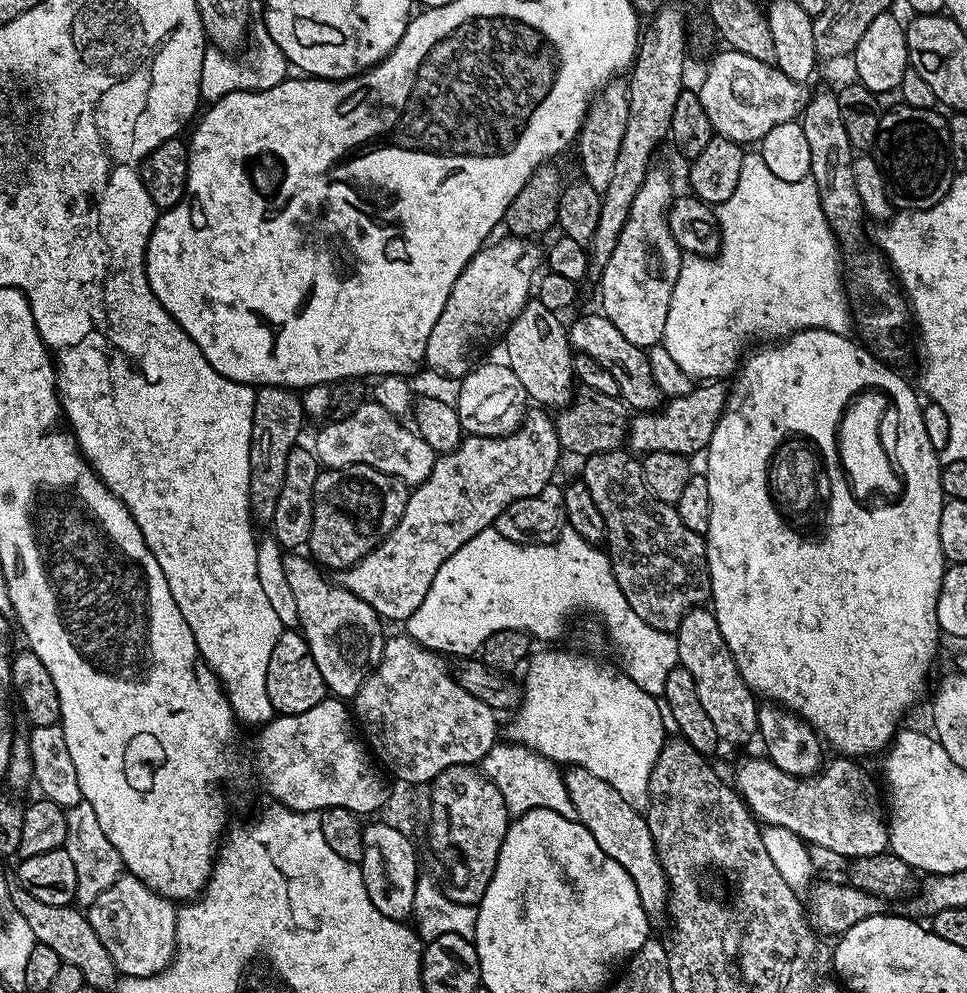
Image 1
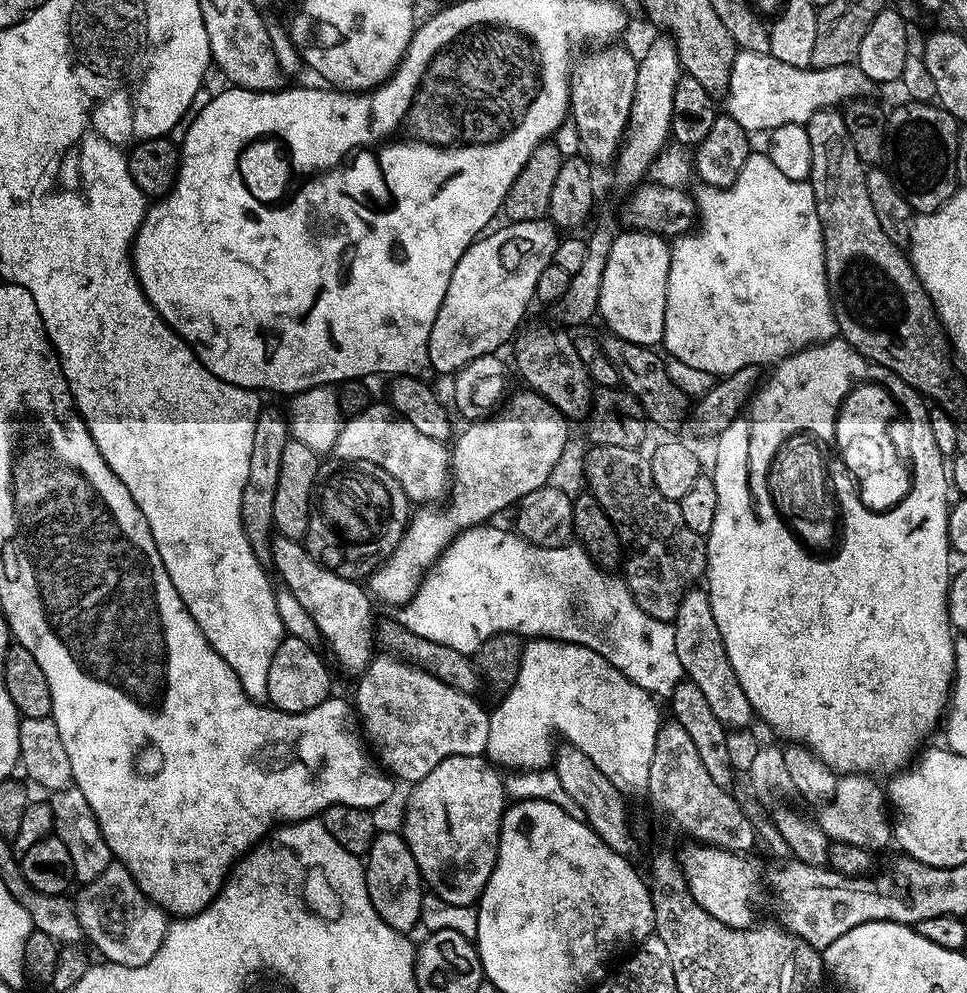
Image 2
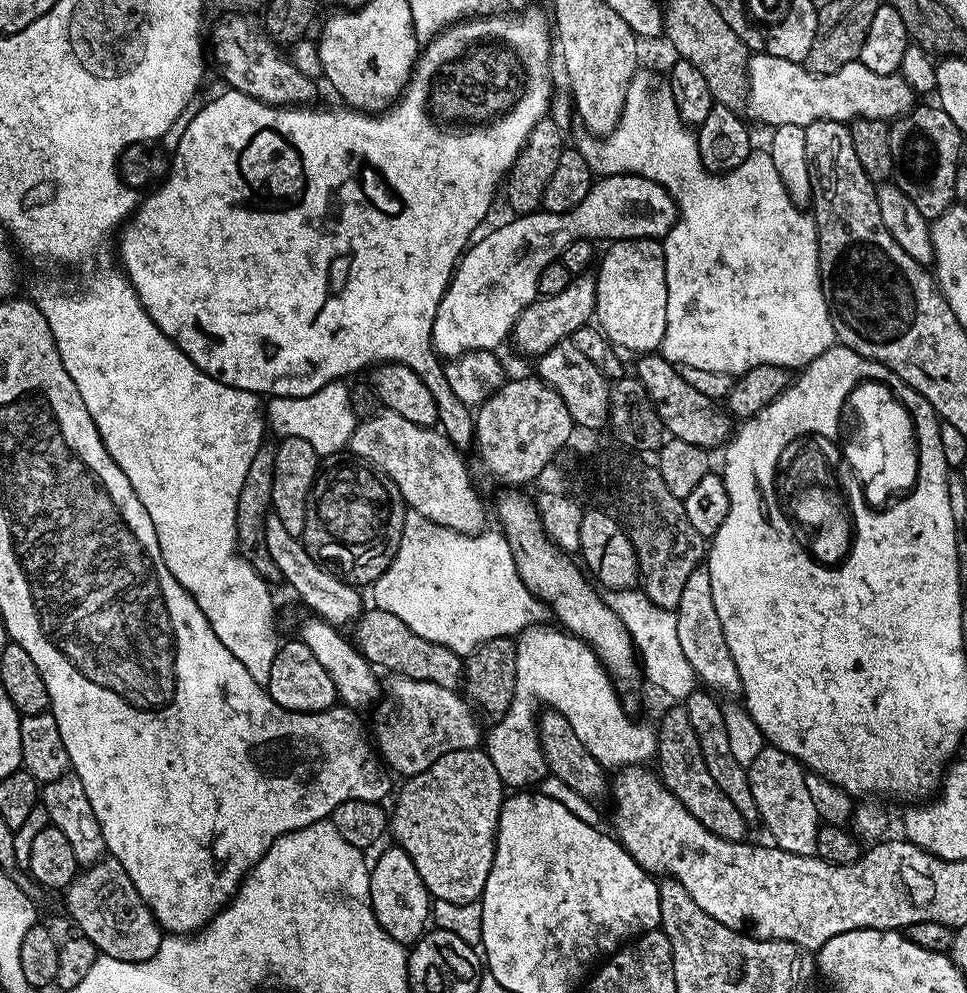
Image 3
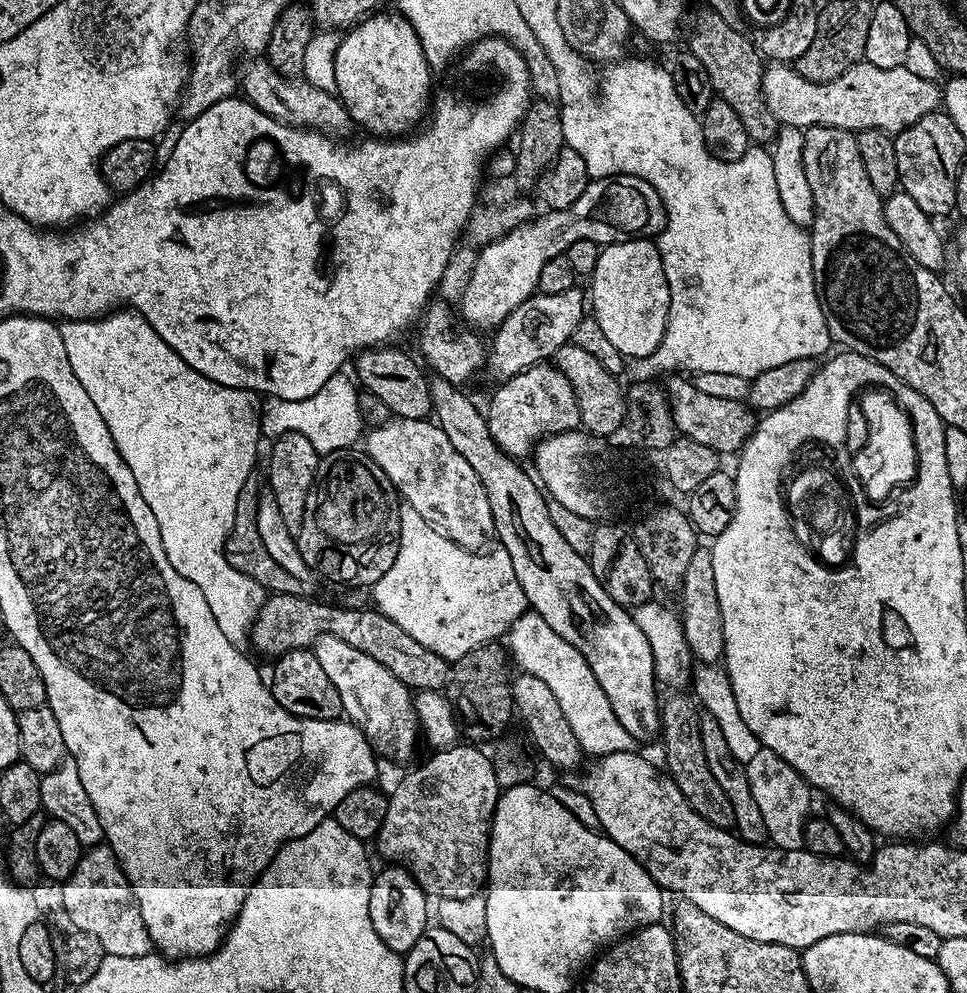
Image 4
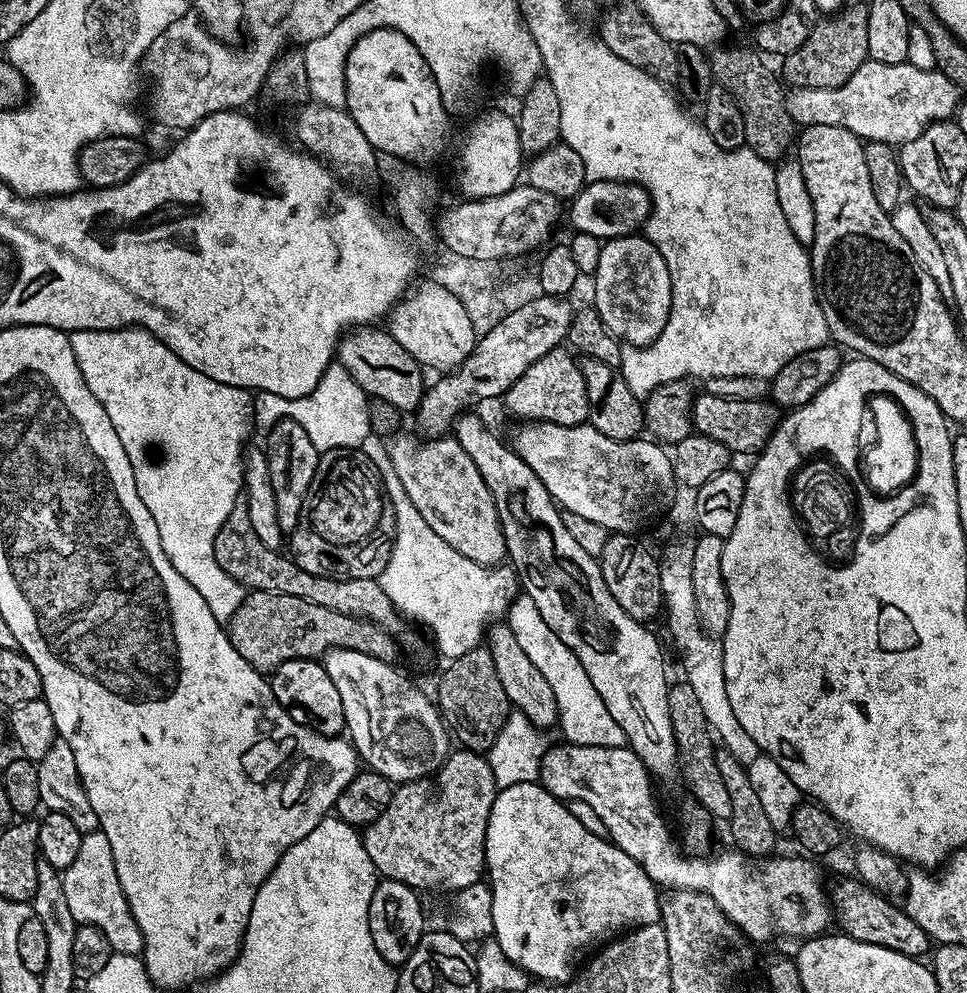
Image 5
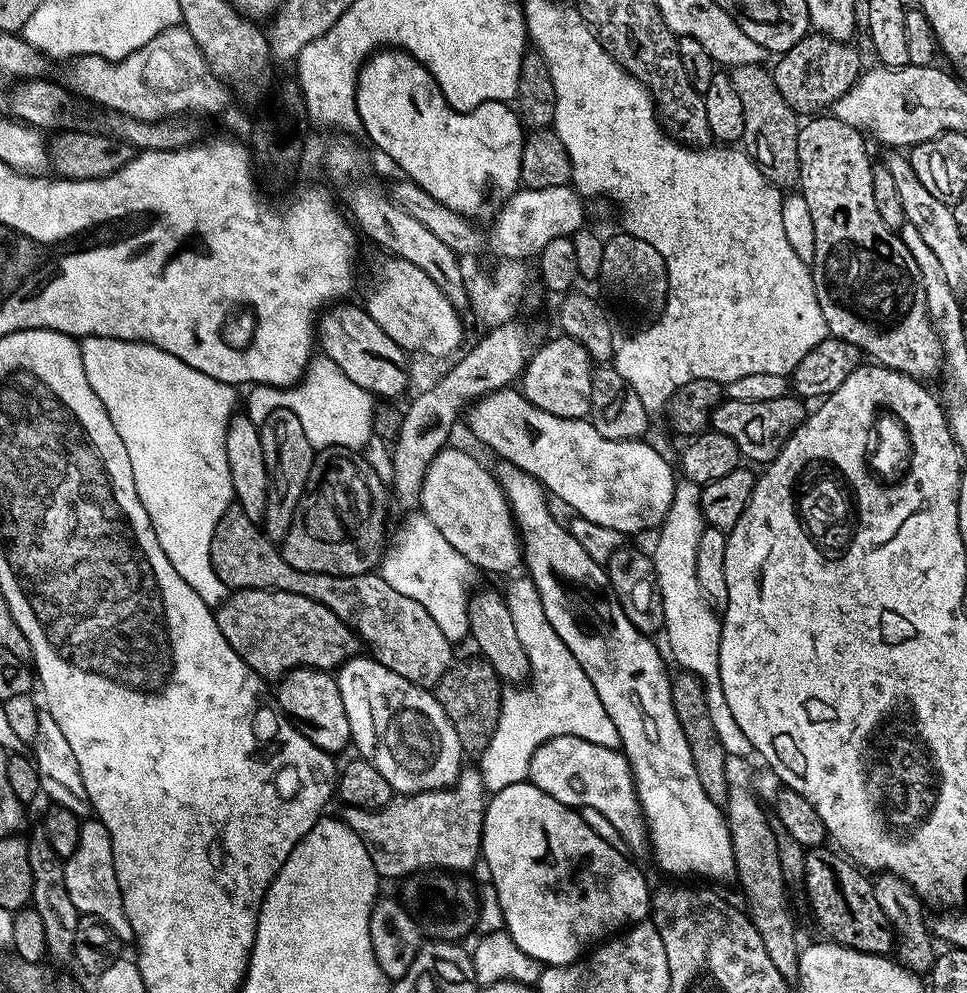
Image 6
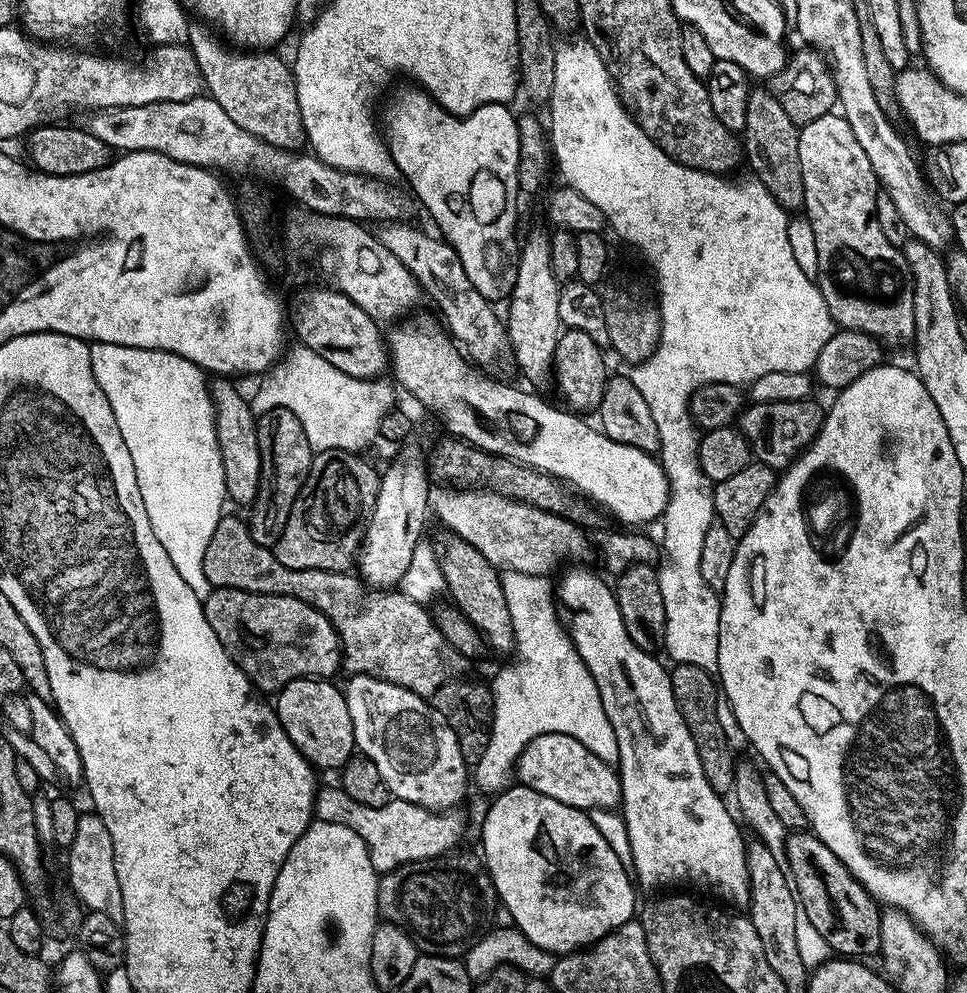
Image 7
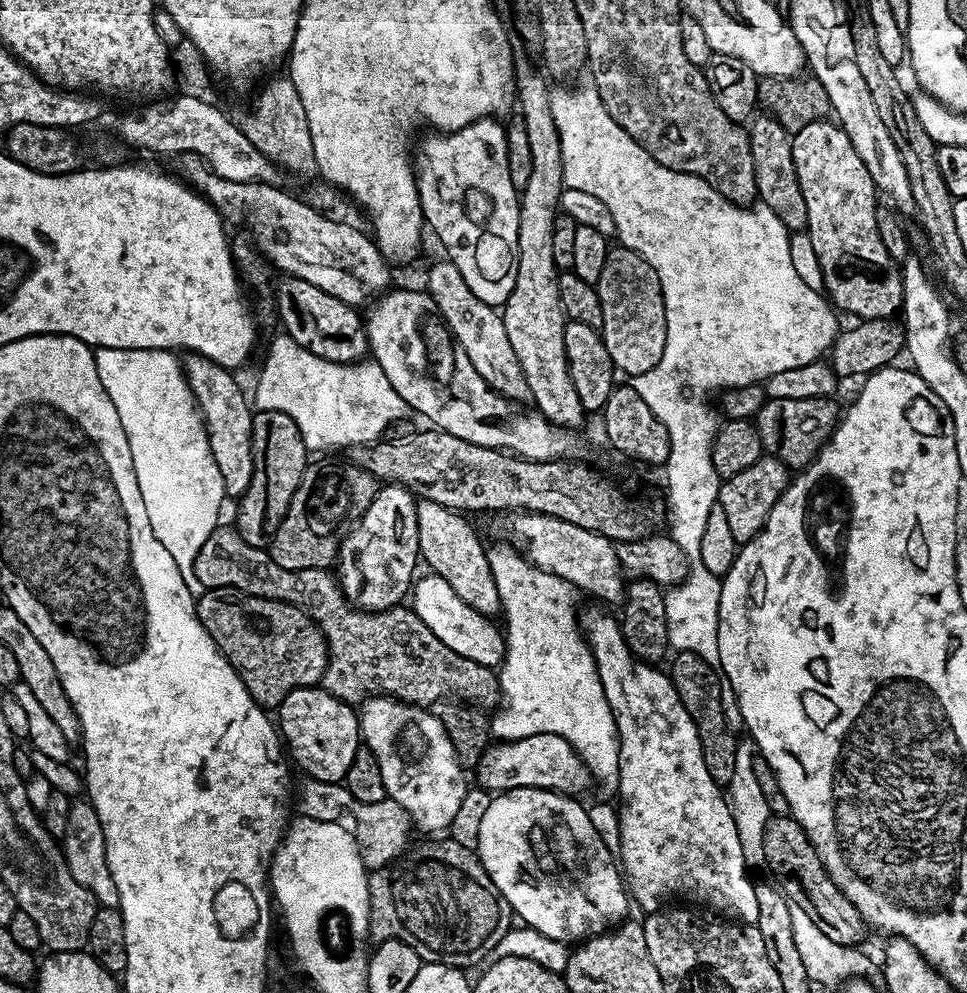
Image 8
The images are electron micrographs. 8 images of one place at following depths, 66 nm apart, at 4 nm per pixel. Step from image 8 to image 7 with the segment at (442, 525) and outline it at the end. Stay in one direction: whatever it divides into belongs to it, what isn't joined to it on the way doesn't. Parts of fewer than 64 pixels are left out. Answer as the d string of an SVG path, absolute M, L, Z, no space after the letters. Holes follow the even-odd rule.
M451 534L445 535L445 537L444 552L442 548L440 556L440 569L444 574L447 595L452 595L451 603L480 631L480 637L483 638L489 649L511 653L516 646L514 622L510 622L510 609L506 607L506 594L502 594L501 573L493 564L486 562L486 558L482 558L482 554L478 554L478 550L474 550L474 546L470 546L470 542Z

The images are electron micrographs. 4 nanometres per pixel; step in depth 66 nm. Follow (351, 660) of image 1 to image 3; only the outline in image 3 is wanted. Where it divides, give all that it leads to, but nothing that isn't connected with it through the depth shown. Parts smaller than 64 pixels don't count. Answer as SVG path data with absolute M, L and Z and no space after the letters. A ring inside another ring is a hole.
M271 514L266 518L266 550L270 558L274 558L274 566L278 566L280 580L288 583L296 591L296 596L309 609L311 615L335 626L342 624L351 625L361 615L360 596L353 585L340 580L334 574L330 574L304 549L304 541L301 537L289 534L286 525L278 517Z

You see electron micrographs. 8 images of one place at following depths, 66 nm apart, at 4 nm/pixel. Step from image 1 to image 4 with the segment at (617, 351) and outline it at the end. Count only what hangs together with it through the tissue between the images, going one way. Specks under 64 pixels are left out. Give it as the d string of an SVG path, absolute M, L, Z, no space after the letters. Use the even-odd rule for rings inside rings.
M672 374L667 377L666 391L668 404L672 408L672 420L676 424L677 433L683 439L702 442L702 446L710 446L710 450L721 454L739 453L744 443L751 440L756 430L758 416L743 400L730 398L714 398L698 390L691 379L684 374Z

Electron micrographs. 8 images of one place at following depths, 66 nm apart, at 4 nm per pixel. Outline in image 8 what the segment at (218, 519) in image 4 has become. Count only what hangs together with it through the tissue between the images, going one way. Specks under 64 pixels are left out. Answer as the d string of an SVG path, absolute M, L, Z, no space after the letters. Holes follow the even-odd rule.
M98 348L95 349L96 365L98 366L98 378L102 378L102 386L106 386L106 394L110 394L110 402L114 402L114 410L118 410L118 418L122 418L122 430L126 430L126 442L130 442L130 458L134 462L134 474L138 478L138 490L142 490L142 502L146 502L146 514L150 517L150 530L154 530L154 538L166 546L166 551L174 562L178 562L178 570L185 580L195 581L196 575L192 567L198 550L202 550L202 542L205 533L217 527L220 516L220 507L226 503L224 487L222 486L222 474L218 470L218 464L214 462L214 454L210 454L210 442L204 429L204 420L200 416L194 394L188 385L188 377L184 374L182 360L175 351L163 348Z

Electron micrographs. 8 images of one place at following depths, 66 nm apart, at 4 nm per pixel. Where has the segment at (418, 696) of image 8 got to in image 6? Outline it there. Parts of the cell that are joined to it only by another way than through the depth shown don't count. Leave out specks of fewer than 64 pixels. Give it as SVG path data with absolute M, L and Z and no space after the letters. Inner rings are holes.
M235 502L226 509L222 518L218 518L218 526L214 526L214 534L210 542L210 562L214 566L214 574L218 574L218 578L222 578L222 582L230 590L261 588L267 592L293 592L322 602L322 606L334 610L334 614L338 614L342 622L346 622L354 629L373 660L394 670L394 674L402 674L402 678L418 686L429 690L435 689L442 674L446 674L446 670L454 663L453 641L448 640L442 634L442 630L438 630L438 622L434 622L434 618L430 618L430 614L426 614L426 610L422 610L422 606L418 606L414 598L406 598L406 594L398 594L398 590L394 590L394 586L390 586L390 582L383 580L375 571L363 572L357 576L331 576L314 574L306 570L294 570L294 566L286 562L279 547L264 535L261 525L257 521L246 518L245 512Z

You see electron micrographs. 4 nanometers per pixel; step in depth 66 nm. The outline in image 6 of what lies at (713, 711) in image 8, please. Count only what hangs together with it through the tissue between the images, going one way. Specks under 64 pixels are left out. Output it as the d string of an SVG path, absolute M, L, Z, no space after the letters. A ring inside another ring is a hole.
M681 671L676 675L671 677L674 714L678 714L682 734L686 734L686 742L690 744L690 758L694 760L698 782L702 782L702 790L706 790L706 798L710 798L710 802L721 806L727 805L730 787L730 781L728 781L730 758L724 753L722 742L718 742L718 734L710 722L710 710L706 708L704 684L694 674L686 671Z

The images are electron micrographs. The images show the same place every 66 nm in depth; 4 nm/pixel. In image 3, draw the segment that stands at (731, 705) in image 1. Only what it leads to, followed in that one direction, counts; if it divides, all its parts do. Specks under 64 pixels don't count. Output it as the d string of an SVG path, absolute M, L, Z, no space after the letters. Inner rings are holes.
M707 567L696 568L694 574L686 578L680 605L674 611L678 618L678 639L690 666L694 666L697 681L713 693L725 692L728 696L739 697L742 689L738 666L734 666L730 646L726 646L726 634L722 634L722 621L718 618L718 610L714 610L714 590L710 590L710 574Z

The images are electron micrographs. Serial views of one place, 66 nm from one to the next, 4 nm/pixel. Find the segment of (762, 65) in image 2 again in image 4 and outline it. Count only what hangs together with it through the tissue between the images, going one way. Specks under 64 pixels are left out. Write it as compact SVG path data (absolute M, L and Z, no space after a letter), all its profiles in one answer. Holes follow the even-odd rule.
M772 62L764 70L764 101L780 126L800 129L834 126L847 128L853 134L865 128L876 128L878 131L895 134L918 122L918 118L937 111L942 104L942 88L937 81L918 78L918 74L910 74L910 70L903 67L882 70L882 66L870 66L866 62L861 62L850 66L850 70L846 70L830 82L810 82L808 78L802 78L802 74L798 74L795 67Z

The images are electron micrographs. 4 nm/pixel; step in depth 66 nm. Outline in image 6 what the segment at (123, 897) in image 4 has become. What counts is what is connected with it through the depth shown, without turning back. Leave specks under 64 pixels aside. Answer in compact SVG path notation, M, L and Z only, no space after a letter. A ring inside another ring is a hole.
M88 818L81 823L78 850L74 850L74 854L70 854L70 858L64 861L64 873L70 902L74 902L81 916L93 916L95 920L102 921L122 942L133 939L130 918L126 918L118 886L118 874L114 870L114 850L110 842L110 830L106 830L102 821Z

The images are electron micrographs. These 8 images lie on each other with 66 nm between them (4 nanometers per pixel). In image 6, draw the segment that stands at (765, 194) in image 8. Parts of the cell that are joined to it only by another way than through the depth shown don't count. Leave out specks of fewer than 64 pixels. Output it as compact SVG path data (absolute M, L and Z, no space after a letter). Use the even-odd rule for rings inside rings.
M759 64L738 66L731 69L730 75L734 82L734 90L738 90L738 98L742 98L742 110L746 118L743 143L752 144L752 159L775 188L795 189L800 182L798 134L801 117L789 106L786 98L778 94L778 86L774 86L774 78L767 67Z

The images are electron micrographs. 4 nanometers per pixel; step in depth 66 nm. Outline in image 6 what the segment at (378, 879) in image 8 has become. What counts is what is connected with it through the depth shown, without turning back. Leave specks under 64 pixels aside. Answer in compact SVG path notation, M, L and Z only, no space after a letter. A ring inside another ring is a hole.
M429 870L423 874L410 875L401 883L399 899L405 908L413 913L416 923L420 925L421 933L432 940L446 940L449 942L463 941L463 936L478 924L478 888L467 880L467 875L457 874L455 871Z

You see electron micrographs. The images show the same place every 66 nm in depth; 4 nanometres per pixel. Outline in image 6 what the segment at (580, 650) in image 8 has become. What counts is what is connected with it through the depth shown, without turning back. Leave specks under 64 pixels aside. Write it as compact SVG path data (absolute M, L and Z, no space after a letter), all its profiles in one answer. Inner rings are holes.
M527 578L516 580L506 591L506 599L510 606L510 618L514 618L514 627L518 629L518 638L526 650L526 658L530 658L530 685L508 686L500 697L500 717L494 730L494 738L490 738L490 746L478 757L478 769L484 787L489 793L506 790L506 786L523 784L528 780L530 758L534 758L534 750L555 736L573 736L586 738L586 742L594 742L598 746L619 749L618 730L614 730L614 722L610 722L610 714L606 714L606 706L602 706L602 698L598 698L598 690L586 678L586 670L578 666L578 658L566 650L566 642L554 634L550 622L546 622L546 610L542 610L542 598L538 598L538 590L534 582Z

